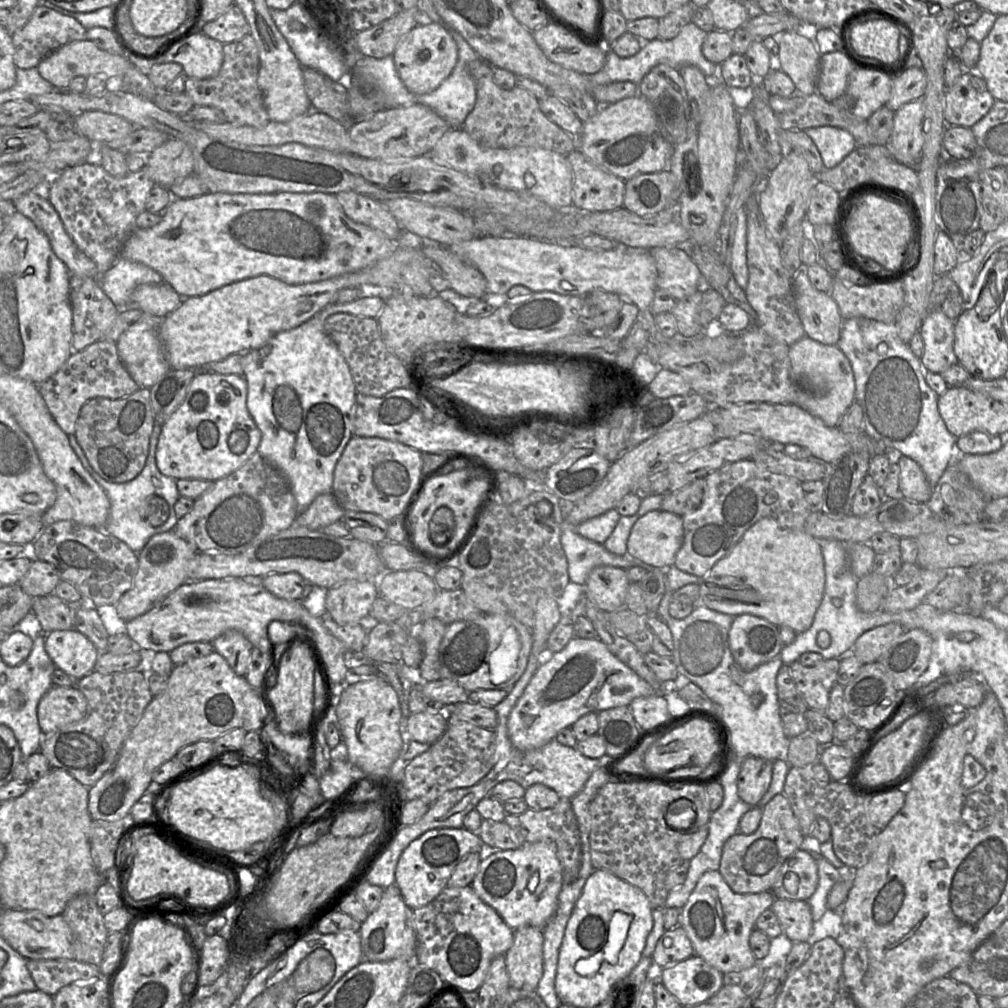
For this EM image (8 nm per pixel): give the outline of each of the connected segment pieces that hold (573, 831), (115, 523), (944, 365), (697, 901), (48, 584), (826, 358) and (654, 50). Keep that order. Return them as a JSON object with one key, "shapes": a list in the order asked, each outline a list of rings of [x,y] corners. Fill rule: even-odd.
{"shapes":[[[[561,798],[554,807],[544,810],[528,808],[521,814],[505,814],[504,822],[516,832],[520,845],[539,841],[555,842],[557,857],[562,868],[563,883],[571,883],[577,878],[581,865],[581,842],[577,819],[570,799]]],[[[155,422],[150,437],[149,454],[145,467],[137,477],[125,483],[112,483],[101,477],[89,463],[83,449],[81,448],[76,439],[76,435],[75,434],[68,435],[69,444],[76,453],[76,455],[78,456],[78,458],[80,459],[82,465],[90,473],[90,475],[94,478],[94,480],[103,488],[110,501],[110,511],[108,519],[106,524],[101,529],[107,534],[110,534],[118,538],[122,542],[124,542],[135,553],[139,553],[153,535],[174,530],[178,521],[178,517],[174,510],[174,505],[177,502],[178,498],[180,497],[180,494],[177,489],[176,480],[173,479],[172,477],[168,477],[162,474],[156,465],[156,448],[161,431],[162,431],[162,425],[159,425]],[[152,477],[157,478],[161,482],[160,487],[156,487],[153,485]],[[151,495],[158,495],[164,498],[169,504],[170,509],[169,517],[167,521],[161,526],[157,527],[151,526],[141,517],[139,513],[140,503],[145,498]]],[[[940,309],[929,310],[919,332],[924,350],[920,358],[924,371],[940,374],[958,363],[953,350],[955,321],[948,318]]],[[[718,870],[707,871],[700,877],[686,904],[680,909],[680,923],[677,926],[681,926],[685,930],[693,946],[694,955],[703,958],[709,965],[723,974],[738,972],[759,962],[750,949],[749,938],[755,929],[757,918],[765,910],[771,909],[774,900],[775,897],[771,891],[749,894],[735,893]]],[[[34,559],[28,572],[17,584],[26,594],[36,598],[52,594],[60,581],[60,576],[52,564]]],[[[804,336],[789,346],[789,359],[793,376],[809,388],[799,396],[796,405],[820,418],[827,426],[837,427],[841,417],[855,401],[855,380],[851,364],[836,345],[819,343]]],[[[692,21],[685,25],[680,33],[673,39],[661,40],[659,38],[643,42],[640,51],[630,57],[619,57],[607,48],[606,61],[603,68],[595,74],[589,75],[592,84],[604,85],[612,82],[630,81],[637,85],[643,77],[655,66],[667,64],[678,71],[685,66],[697,67],[706,78],[717,79],[719,65],[709,61],[702,53],[702,45],[708,33],[700,29]]]]}

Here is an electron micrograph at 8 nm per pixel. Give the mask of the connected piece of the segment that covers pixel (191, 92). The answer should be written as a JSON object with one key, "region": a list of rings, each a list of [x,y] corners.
{"region":[[[249,33],[236,42],[223,44],[224,59],[217,76],[207,79],[188,77],[184,92],[194,106],[209,106],[220,109],[226,123],[239,126],[263,127],[268,121],[263,95],[257,84],[259,53],[254,38]]]}

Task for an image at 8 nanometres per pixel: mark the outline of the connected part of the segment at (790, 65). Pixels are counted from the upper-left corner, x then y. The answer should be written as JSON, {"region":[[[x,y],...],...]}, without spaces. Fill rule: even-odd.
{"region":[[[796,31],[779,32],[772,37],[779,45],[773,69],[785,72],[792,79],[798,94],[816,92],[821,58],[816,43]]]}

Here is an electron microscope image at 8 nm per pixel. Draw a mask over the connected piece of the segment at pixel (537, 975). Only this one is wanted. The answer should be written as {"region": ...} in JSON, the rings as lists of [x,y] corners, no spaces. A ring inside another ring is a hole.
{"region":[[[526,926],[514,930],[514,941],[505,954],[510,986],[536,990],[543,974],[543,929]]]}

